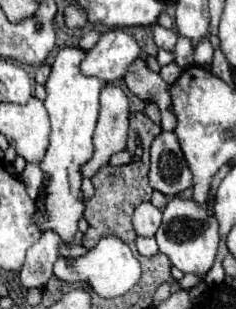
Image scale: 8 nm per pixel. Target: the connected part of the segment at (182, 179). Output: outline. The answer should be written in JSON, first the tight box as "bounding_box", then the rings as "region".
{"bounding_box":[149,131,193,197],"region":[[[161,131],[151,143],[149,185],[167,197],[175,197],[193,187],[193,177],[175,133]]]}

